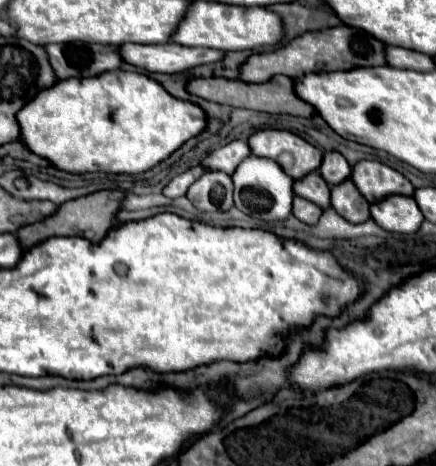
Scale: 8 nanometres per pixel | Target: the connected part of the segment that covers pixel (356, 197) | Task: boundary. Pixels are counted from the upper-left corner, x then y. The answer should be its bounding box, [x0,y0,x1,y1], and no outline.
[330,180,370,222]

